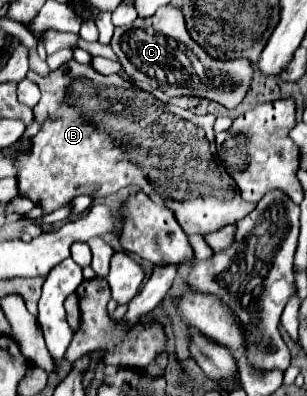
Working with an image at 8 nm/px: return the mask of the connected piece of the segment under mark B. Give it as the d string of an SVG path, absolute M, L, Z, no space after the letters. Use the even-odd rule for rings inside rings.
M76 60L62 64L46 78L38 76L36 72L28 72L28 80L36 82L42 92L40 102L34 106L34 116L40 122L40 130L32 138L32 156L24 156L24 160L20 160L18 190L22 196L42 206L44 212L62 208L78 194L102 198L130 184L138 186L140 192L148 194L154 202L164 202L164 206L176 214L178 224L188 236L204 236L216 232L226 224L236 224L236 220L254 210L254 202L242 200L236 182L232 180L232 176L228 176L226 168L218 160L216 148L212 148L212 152L208 152L208 148L194 148L192 152L192 148L188 150L186 146L188 138L176 132L178 128L170 130L170 134L164 134L166 130L162 128L162 124L150 116L150 106L146 104L144 108L140 104L140 96L144 96L146 92L142 92L136 84L120 78L118 74L104 76L96 72L90 64L80 64Z

